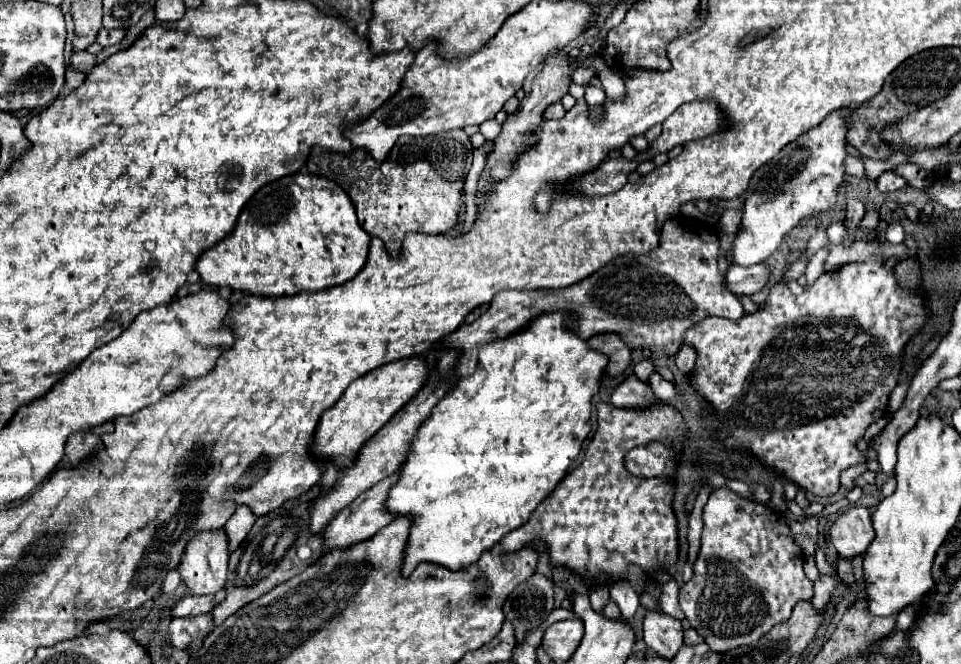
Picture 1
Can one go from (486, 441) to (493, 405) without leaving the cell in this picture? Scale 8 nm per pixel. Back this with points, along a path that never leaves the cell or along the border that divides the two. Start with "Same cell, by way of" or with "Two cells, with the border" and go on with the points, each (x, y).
Same cell, by way of (483, 435)

